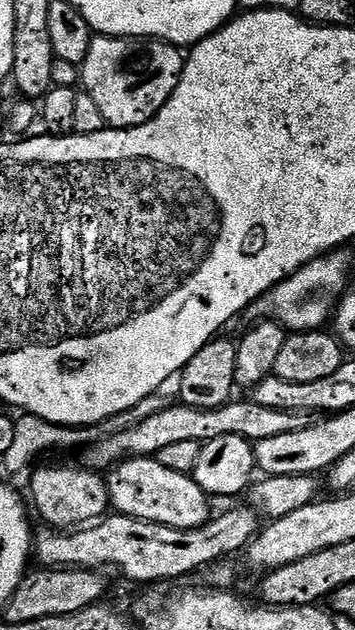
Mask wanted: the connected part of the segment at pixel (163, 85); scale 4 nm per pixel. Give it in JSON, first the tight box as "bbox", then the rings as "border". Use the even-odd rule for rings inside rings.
{"bbox":[80,35,184,128],"border":[[[95,35],[88,58],[80,65],[80,84],[96,101],[111,128],[135,128],[146,124],[164,107],[182,77],[184,52],[177,44],[149,38]]]}

